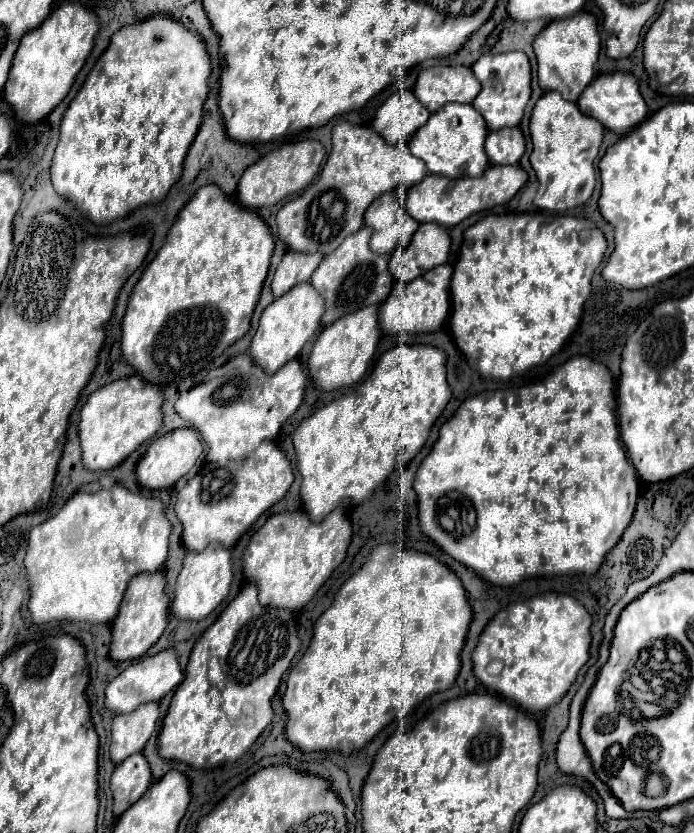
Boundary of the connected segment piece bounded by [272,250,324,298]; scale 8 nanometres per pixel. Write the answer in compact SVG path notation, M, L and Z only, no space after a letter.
M288 250L272 278L274 296L278 298L278 296L286 294L292 286L296 286L300 282L308 282L312 272L322 262L322 258L324 258L322 254L304 254L304 252Z

